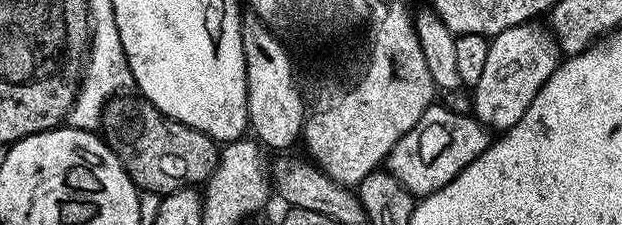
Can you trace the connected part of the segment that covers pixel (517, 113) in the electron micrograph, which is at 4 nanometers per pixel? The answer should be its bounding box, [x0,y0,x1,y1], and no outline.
[472,20,560,132]

